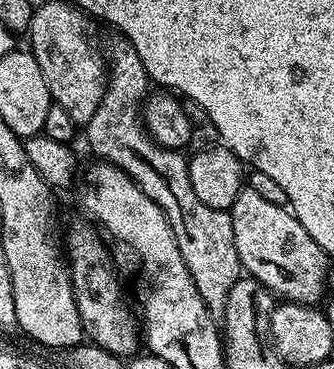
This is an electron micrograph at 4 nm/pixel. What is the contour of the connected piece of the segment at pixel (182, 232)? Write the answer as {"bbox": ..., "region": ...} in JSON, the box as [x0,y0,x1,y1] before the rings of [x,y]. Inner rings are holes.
{"bbox":[86,36,242,319],"region":[[[116,36],[112,42],[112,66],[110,62],[110,73],[107,75],[107,89],[104,92],[103,101],[98,104],[94,116],[90,117],[86,125],[88,131],[88,146],[96,153],[95,157],[102,162],[109,162],[112,166],[117,166],[166,216],[170,228],[174,232],[174,240],[178,240],[178,248],[182,252],[182,260],[186,260],[190,276],[198,288],[198,296],[206,304],[206,308],[211,312],[212,317],[223,319],[226,308],[226,296],[230,288],[242,277],[242,267],[238,248],[234,248],[234,224],[229,211],[210,208],[210,204],[202,204],[198,196],[194,196],[194,188],[190,188],[190,172],[188,171],[188,158],[181,151],[171,150],[165,146],[158,145],[147,130],[144,129],[142,117],[142,103],[150,93],[150,79],[138,52],[134,52],[134,44],[122,36]]]}

